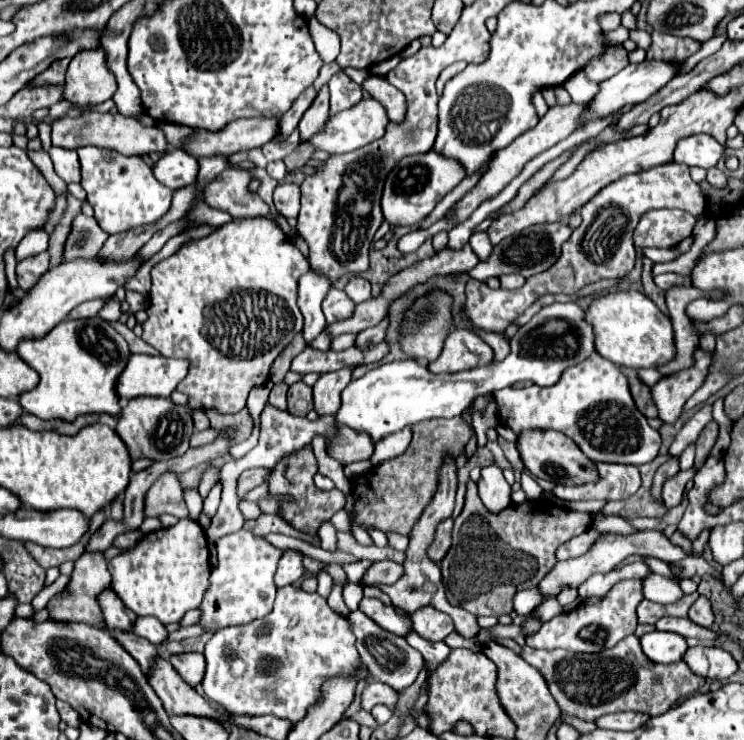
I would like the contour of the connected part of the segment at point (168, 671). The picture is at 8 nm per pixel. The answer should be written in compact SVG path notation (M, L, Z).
M162 658L156 660L156 668L150 674L150 684L158 694L158 698L162 700L168 716L188 714L188 716L214 718L216 722L226 724L224 716L206 698L202 698L192 686L188 686L174 670L174 666L170 666L170 662Z

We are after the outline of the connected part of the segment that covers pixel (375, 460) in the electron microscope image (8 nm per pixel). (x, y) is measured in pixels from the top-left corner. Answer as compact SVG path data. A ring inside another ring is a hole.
M406 426L394 434L388 434L384 436L382 440L376 442L376 450L370 458L372 466L378 466L380 462L386 462L386 460L392 460L392 456L400 456L404 454L406 446L410 444L412 440L412 426Z

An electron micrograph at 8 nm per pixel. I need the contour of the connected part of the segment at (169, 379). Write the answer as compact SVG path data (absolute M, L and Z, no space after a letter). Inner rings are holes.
M132 354L116 382L116 392L120 394L120 400L130 400L138 396L168 398L186 374L188 360Z

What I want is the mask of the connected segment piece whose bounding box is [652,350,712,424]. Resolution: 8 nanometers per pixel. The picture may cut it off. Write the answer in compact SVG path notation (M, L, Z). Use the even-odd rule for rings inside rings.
M696 350L694 358L696 358L696 364L692 368L670 374L652 386L652 398L658 406L658 416L666 424L672 424L680 418L686 400L702 386L708 374L712 354L704 350Z

